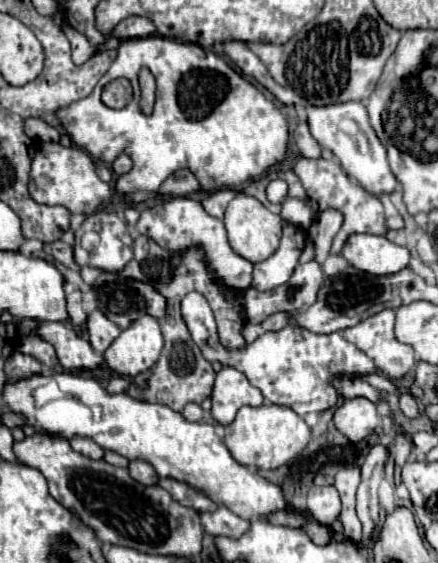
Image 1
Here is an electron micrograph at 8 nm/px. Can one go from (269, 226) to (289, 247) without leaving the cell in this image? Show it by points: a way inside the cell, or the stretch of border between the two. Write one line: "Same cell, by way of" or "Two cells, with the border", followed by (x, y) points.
Two cells, with the border (253, 264), (261, 263), (276, 253), (277, 248), (280, 246), (285, 223)

